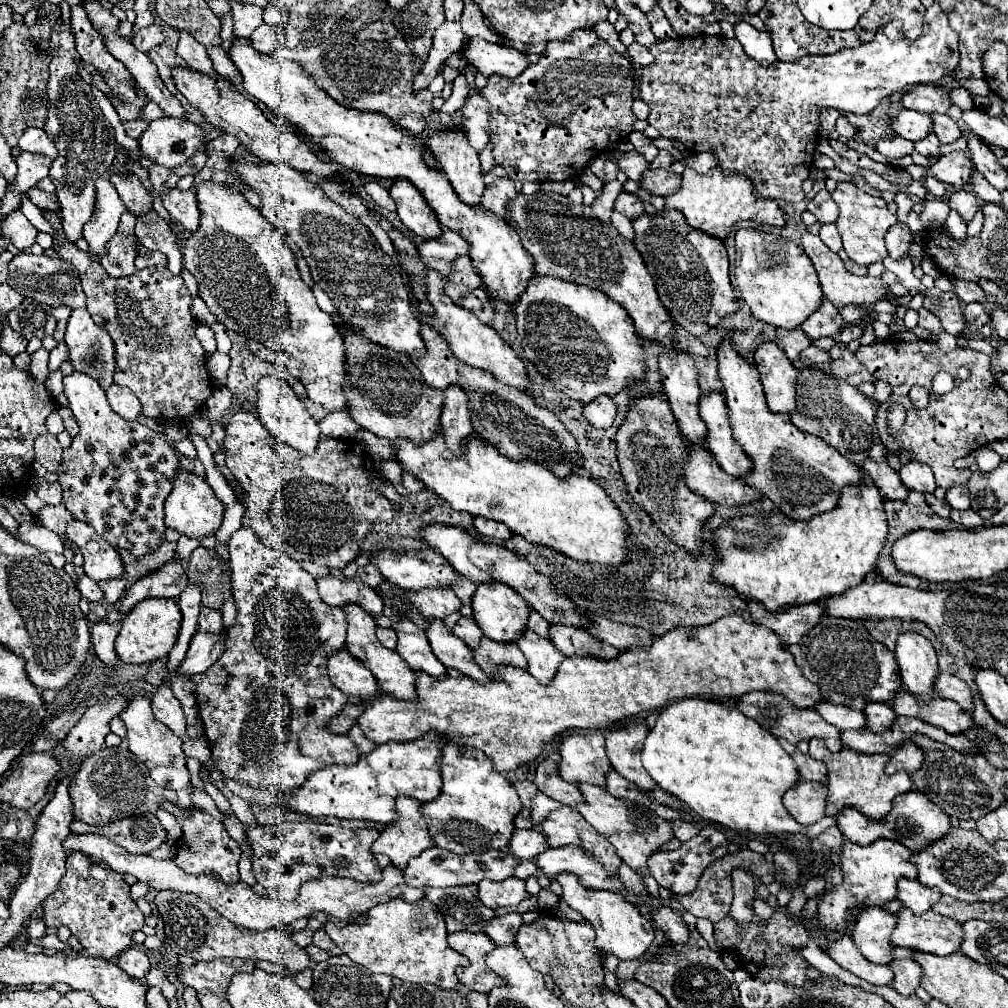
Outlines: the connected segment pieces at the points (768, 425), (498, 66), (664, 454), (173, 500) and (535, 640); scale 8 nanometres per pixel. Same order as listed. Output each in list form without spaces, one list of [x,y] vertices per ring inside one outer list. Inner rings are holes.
[[[723,338],[717,348],[719,378],[723,382],[725,402],[729,408],[729,422],[733,438],[753,460],[753,468],[743,480],[761,490],[775,506],[795,520],[809,520],[815,514],[833,510],[839,504],[841,490],[845,486],[859,486],[865,470],[839,456],[823,440],[803,434],[789,418],[789,414],[775,414],[765,404],[763,386],[755,366],[739,354],[739,348],[731,338]]]
[[[471,38],[463,46],[463,56],[473,64],[483,76],[501,74],[507,78],[519,76],[529,64],[527,56],[515,48],[491,44],[483,38]]]
[[[661,390],[633,398],[625,420],[617,430],[617,460],[627,490],[631,492],[635,504],[651,516],[667,538],[673,538],[675,544],[697,554],[701,546],[701,528],[707,518],[713,516],[715,506],[707,498],[691,492],[683,482],[685,458],[687,442],[683,442],[679,426],[673,418],[667,394]]]
[[[179,470],[173,482],[173,490],[169,498],[165,500],[165,524],[179,534],[185,534],[189,538],[203,538],[207,534],[213,534],[219,530],[223,522],[225,506],[217,500],[213,488],[205,482],[205,478],[195,476],[187,470]]]
[[[529,628],[523,630],[523,634],[515,640],[515,644],[521,648],[521,652],[527,658],[527,670],[541,684],[551,682],[551,678],[555,676],[555,670],[559,668],[565,656],[559,654],[559,650],[555,650],[555,646],[551,646],[549,640],[541,638]]]

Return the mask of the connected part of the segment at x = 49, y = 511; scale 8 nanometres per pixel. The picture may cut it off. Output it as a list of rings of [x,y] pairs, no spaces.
[[[47,504],[47,506],[43,506],[43,508],[37,512],[35,518],[37,518],[39,524],[43,524],[45,528],[53,530],[61,540],[65,538],[67,524],[73,522],[71,512],[69,512],[63,504],[59,504],[59,506],[49,506],[49,504]]]

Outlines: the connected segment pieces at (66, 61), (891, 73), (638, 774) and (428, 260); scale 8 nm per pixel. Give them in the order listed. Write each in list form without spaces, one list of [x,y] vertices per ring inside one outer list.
[[[61,20],[51,32],[51,46],[55,46],[55,62],[51,62],[51,78],[47,88],[51,108],[47,114],[45,132],[49,136],[57,136],[55,148],[59,150],[59,156],[53,160],[49,176],[57,186],[67,242],[77,242],[83,238],[83,226],[89,222],[95,210],[95,182],[115,160],[115,132],[113,126],[103,118],[89,84],[77,72],[73,58],[79,56],[73,46],[73,36]]]
[[[933,4],[925,12],[923,34],[917,40],[907,40],[901,32],[899,22],[889,22],[877,30],[875,38],[859,48],[839,50],[829,56],[805,56],[799,62],[773,62],[769,68],[759,66],[749,58],[737,38],[707,36],[699,38],[669,38],[659,40],[649,48],[655,62],[643,66],[639,96],[651,108],[649,124],[655,126],[661,136],[681,142],[693,152],[713,152],[723,172],[747,174],[761,198],[801,202],[805,198],[801,182],[809,176],[813,166],[813,156],[817,148],[817,126],[819,126],[819,106],[837,108],[839,112],[869,114],[881,104],[883,98],[905,94],[919,84],[937,84],[945,74],[951,74],[959,66],[959,36],[951,30],[947,16]]]
[[[645,722],[631,723],[619,730],[605,730],[605,750],[611,766],[627,780],[635,782],[641,790],[657,788],[655,780],[643,770],[639,750],[643,746],[643,738],[647,736]]]
[[[443,228],[441,238],[425,240],[419,246],[419,256],[425,262],[425,266],[439,270],[443,276],[453,274],[455,258],[461,254],[469,254],[469,242],[449,228]]]

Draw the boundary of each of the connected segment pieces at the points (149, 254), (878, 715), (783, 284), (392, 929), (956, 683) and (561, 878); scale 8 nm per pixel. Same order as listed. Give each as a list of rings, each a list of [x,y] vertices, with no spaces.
[[[139,244],[137,248],[137,258],[135,258],[135,266],[147,268],[147,266],[157,266],[157,264],[165,264],[167,266],[167,256],[163,252],[155,252],[155,250],[147,250],[143,244]]]
[[[867,702],[863,714],[865,714],[865,728],[871,732],[883,732],[895,720],[895,712],[885,702]]]
[[[741,228],[735,232],[735,250],[735,284],[751,308],[753,318],[775,328],[795,330],[819,308],[823,292],[819,290],[813,262],[799,244],[777,234]]]
[[[393,898],[389,902],[377,904],[367,912],[367,922],[357,924],[351,922],[343,928],[335,926],[335,922],[327,920],[323,924],[327,936],[347,954],[353,962],[365,966],[377,974],[389,974],[403,982],[415,984],[435,984],[439,988],[455,988],[459,984],[455,968],[467,966],[467,958],[455,952],[447,944],[447,930],[443,916],[439,914],[437,906],[419,900],[419,902],[405,902],[403,898]]]
[[[939,672],[935,680],[935,694],[939,698],[949,698],[957,702],[963,710],[973,710],[973,696],[969,686],[949,672]]]
[[[563,872],[557,876],[557,882],[561,884],[563,888],[563,894],[561,894],[561,900],[577,910],[583,918],[587,918],[595,932],[597,932],[597,938],[595,938],[595,946],[601,950],[601,952],[607,952],[607,954],[615,954],[617,958],[621,960],[633,960],[633,958],[639,958],[641,954],[645,954],[645,950],[649,948],[649,944],[653,942],[653,924],[647,916],[643,916],[631,902],[627,902],[623,896],[619,894],[611,894],[607,890],[591,890],[591,888],[585,888],[579,880],[579,876],[575,874],[569,874],[569,872]]]

